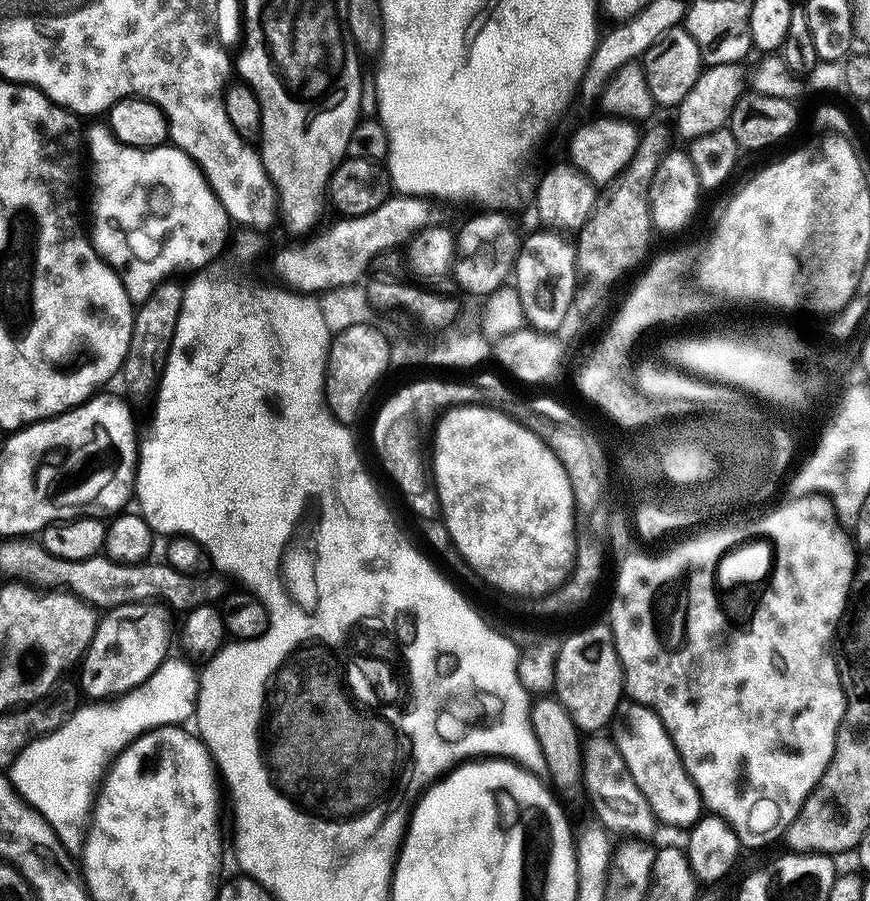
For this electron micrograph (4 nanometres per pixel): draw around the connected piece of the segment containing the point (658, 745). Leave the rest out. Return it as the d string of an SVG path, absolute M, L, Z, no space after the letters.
M626 698L615 710L610 723L618 755L627 764L637 788L651 806L651 812L659 823L690 828L702 816L704 807L700 792L694 786L684 764L675 749L670 748L669 739L660 720L648 707Z

